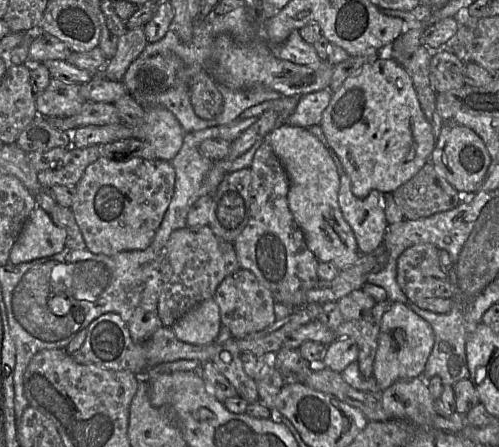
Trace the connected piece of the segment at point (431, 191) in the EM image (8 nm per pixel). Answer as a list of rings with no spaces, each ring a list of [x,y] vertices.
[[[428,162],[393,193],[405,219],[417,220],[457,207],[465,197]]]

